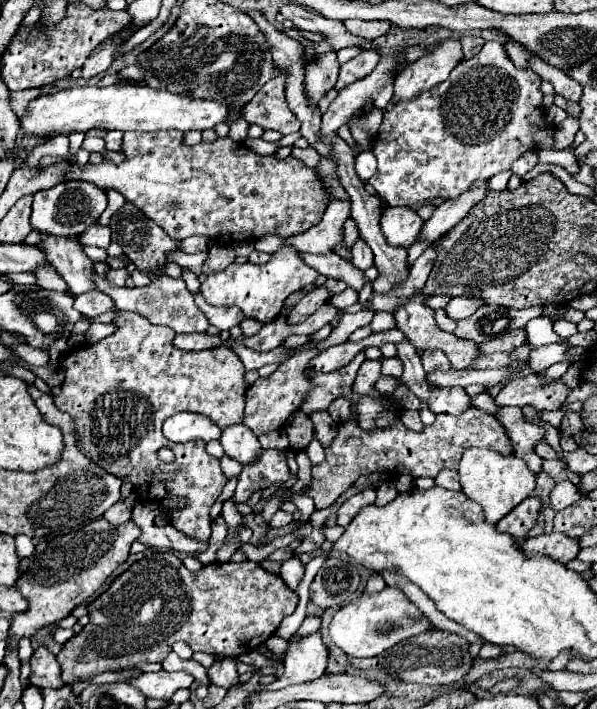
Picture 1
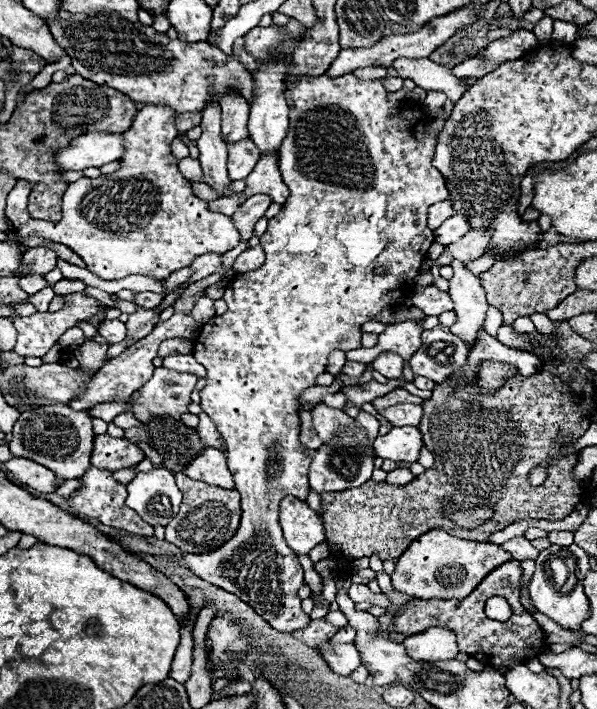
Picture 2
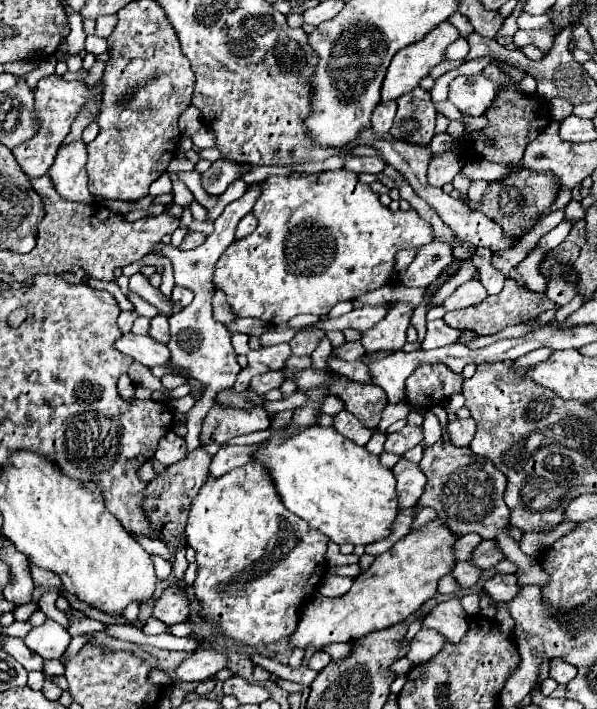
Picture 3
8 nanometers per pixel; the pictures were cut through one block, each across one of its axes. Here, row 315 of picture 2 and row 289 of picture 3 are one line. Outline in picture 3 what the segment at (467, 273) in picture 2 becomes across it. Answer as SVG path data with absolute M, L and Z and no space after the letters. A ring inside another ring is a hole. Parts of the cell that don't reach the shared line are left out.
M468 280L462 286L458 286L446 300L444 300L444 308L446 310L460 310L460 308L468 308L474 304L480 304L484 298L488 296L486 288L482 286L480 280Z

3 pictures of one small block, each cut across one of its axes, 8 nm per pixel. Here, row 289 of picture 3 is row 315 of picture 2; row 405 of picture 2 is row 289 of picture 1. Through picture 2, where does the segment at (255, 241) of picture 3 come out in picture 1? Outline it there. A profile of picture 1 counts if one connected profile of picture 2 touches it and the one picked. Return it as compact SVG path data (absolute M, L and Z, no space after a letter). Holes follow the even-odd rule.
M284 244L272 254L272 260L268 260L266 264L230 264L220 272L208 274L206 282L202 282L200 286L200 292L212 306L238 306L246 318L270 322L278 316L284 300L292 292L310 286L318 280L318 276L320 274L302 260L300 252L292 244Z

